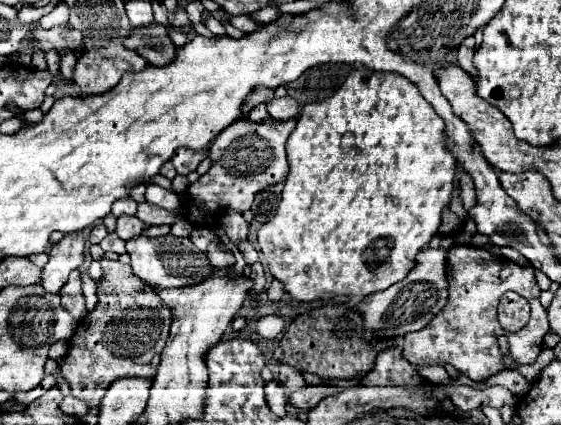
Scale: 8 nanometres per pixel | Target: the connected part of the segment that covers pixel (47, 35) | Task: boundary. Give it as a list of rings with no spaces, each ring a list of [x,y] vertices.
[[[41,25],[35,27],[35,37],[39,39],[39,45],[43,51],[55,47],[59,53],[69,47],[73,51],[81,51],[81,33],[71,29],[69,25],[63,25],[63,27],[53,27],[49,31],[41,29]]]

